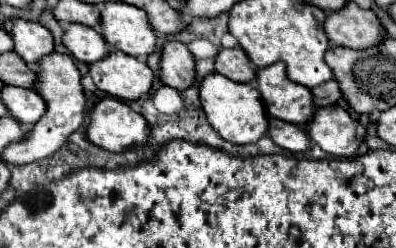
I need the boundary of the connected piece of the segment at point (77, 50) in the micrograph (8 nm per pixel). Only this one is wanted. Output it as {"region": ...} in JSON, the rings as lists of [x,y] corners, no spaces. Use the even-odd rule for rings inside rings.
{"region":[[[69,24],[63,32],[61,42],[73,54],[73,58],[85,64],[93,64],[109,52],[109,46],[103,40],[103,36],[97,30],[83,24]]]}

